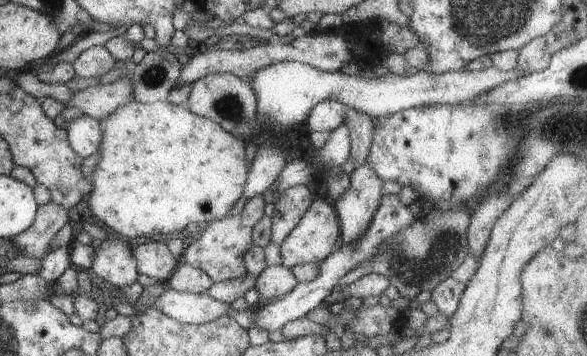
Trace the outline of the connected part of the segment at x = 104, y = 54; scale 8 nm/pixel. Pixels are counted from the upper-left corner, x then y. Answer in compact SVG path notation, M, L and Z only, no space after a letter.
M92 46L72 62L77 77L101 77L109 72L116 60L105 46Z

